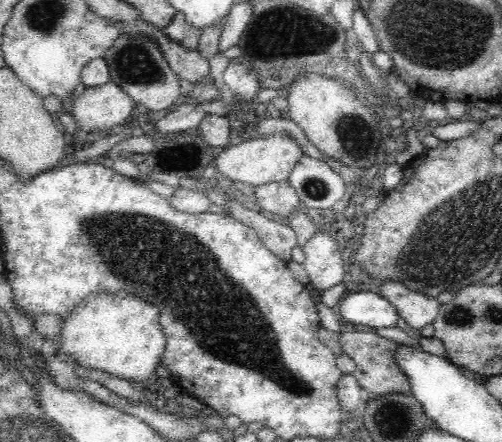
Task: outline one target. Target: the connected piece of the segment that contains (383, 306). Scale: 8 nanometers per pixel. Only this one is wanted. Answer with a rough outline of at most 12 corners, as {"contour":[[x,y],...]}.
{"contour":[[370,291],[340,304],[347,328],[402,326],[398,311]]}

